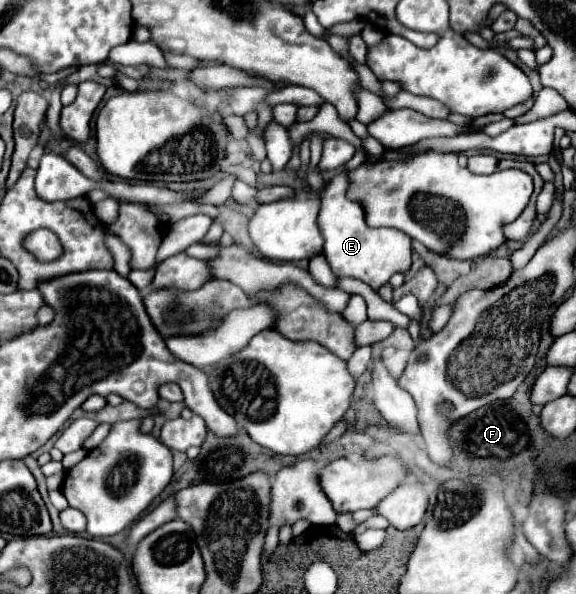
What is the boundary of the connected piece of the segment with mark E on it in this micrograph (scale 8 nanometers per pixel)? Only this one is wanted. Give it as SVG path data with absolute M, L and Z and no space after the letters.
M346 173L336 175L322 193L322 235L324 257L336 277L352 277L368 283L378 291L394 273L406 273L410 269L410 237L398 229L372 229L364 221L364 209L350 201L344 193L348 189Z

